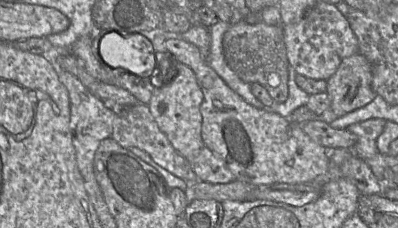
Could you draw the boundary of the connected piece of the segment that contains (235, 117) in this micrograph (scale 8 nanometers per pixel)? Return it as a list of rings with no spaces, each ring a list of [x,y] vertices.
[[[168,36],[164,42],[167,58],[174,59],[188,66],[194,72],[198,85],[203,93],[200,105],[202,116],[202,140],[205,147],[219,157],[238,181],[253,186],[272,184],[306,184],[311,183],[328,169],[328,151],[315,143],[302,130],[300,124],[293,123],[269,109],[258,109],[248,104],[234,92],[224,80],[208,65],[200,50],[180,36]]]

